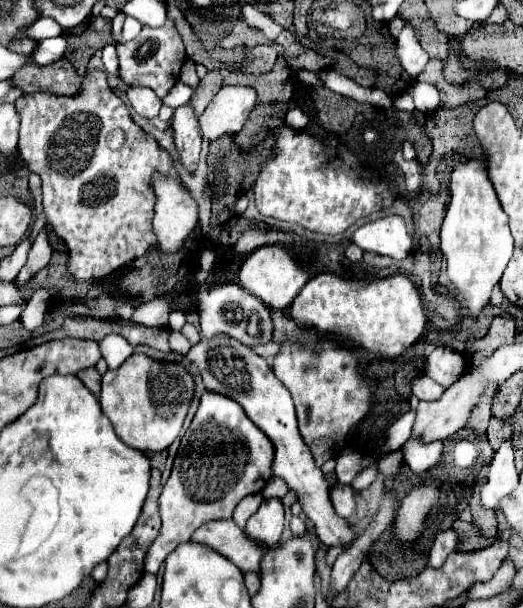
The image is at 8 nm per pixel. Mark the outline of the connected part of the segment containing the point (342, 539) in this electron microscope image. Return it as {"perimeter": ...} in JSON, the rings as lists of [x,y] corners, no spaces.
{"perimeter":[[[213,336],[211,340],[203,340],[185,356],[189,364],[197,366],[205,386],[211,392],[221,392],[233,400],[237,400],[247,416],[269,436],[275,446],[275,460],[273,460],[273,476],[285,478],[287,486],[297,492],[297,498],[303,506],[305,516],[315,524],[317,536],[325,546],[343,546],[349,548],[355,540],[353,526],[333,512],[333,504],[329,504],[329,482],[325,480],[323,472],[315,466],[309,446],[303,444],[303,438],[297,430],[295,408],[291,394],[285,386],[277,380],[273,370],[267,366],[265,358],[255,354],[251,348],[239,344],[229,336]]]}

